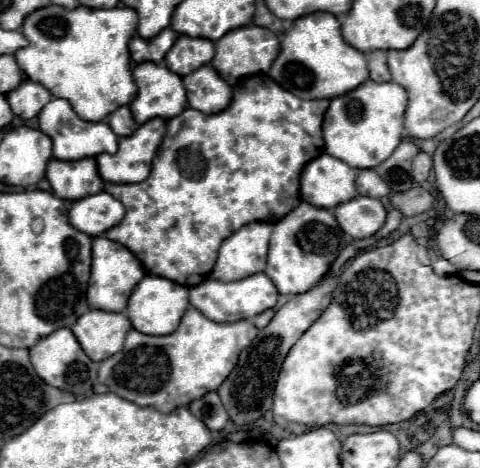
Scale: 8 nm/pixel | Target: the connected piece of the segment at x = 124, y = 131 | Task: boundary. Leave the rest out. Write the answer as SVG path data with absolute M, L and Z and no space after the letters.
M120 106L106 118L106 122L116 132L116 136L130 136L138 128L138 124L132 120L132 112L128 106Z

